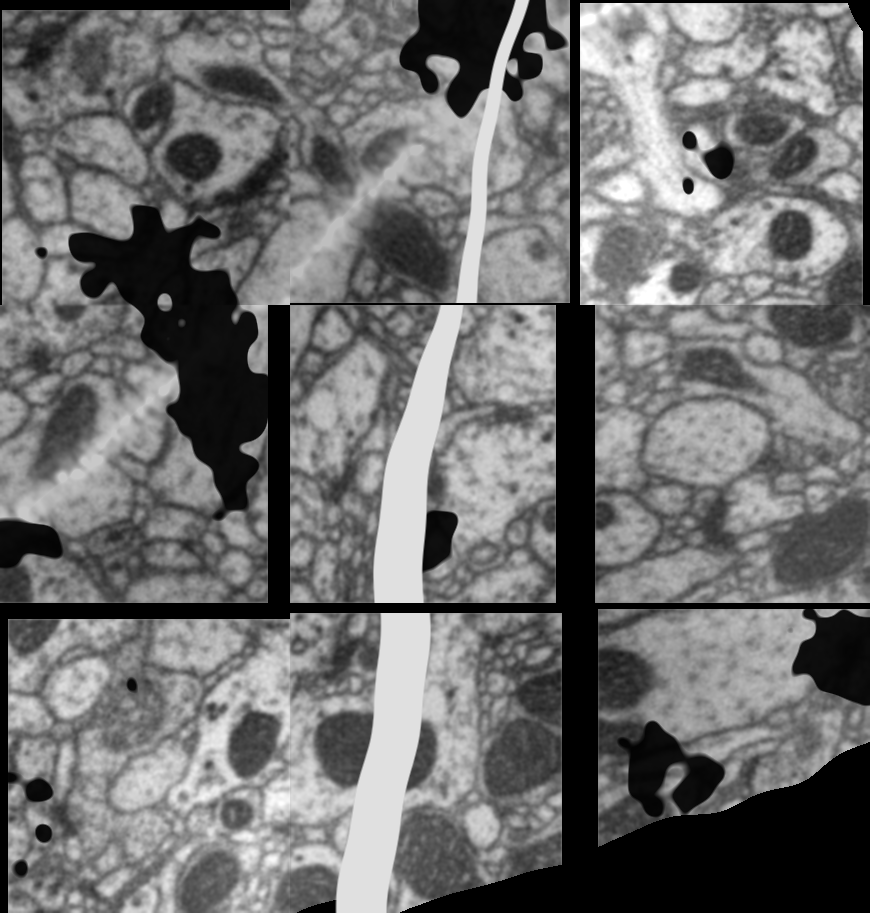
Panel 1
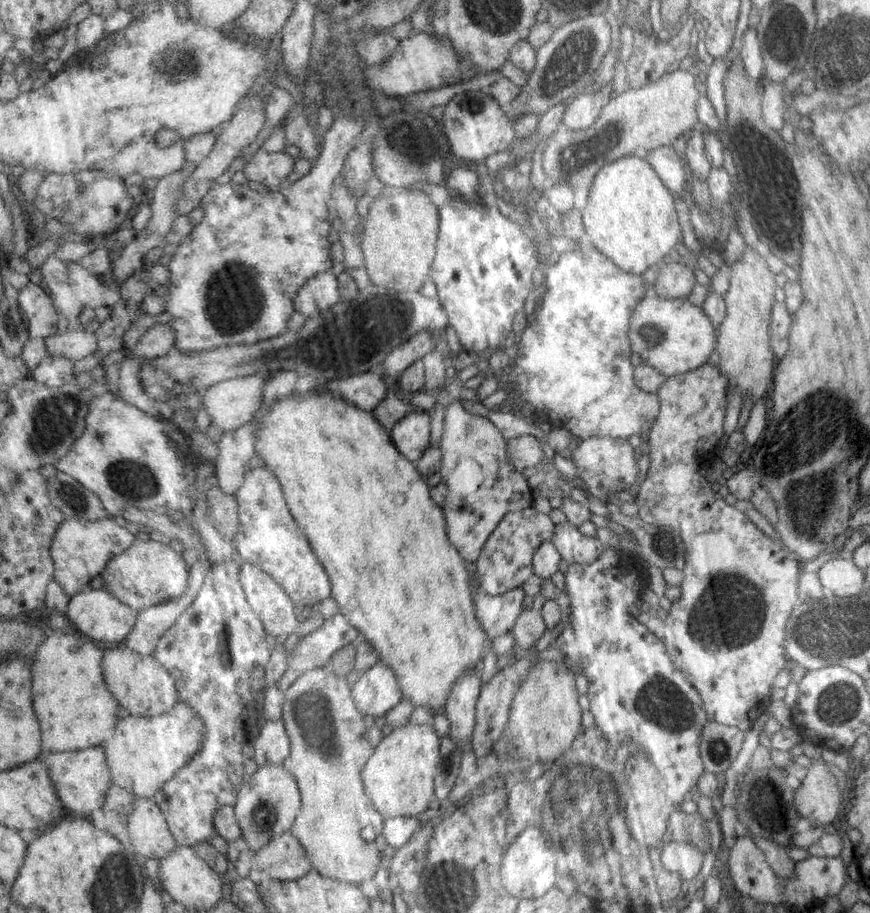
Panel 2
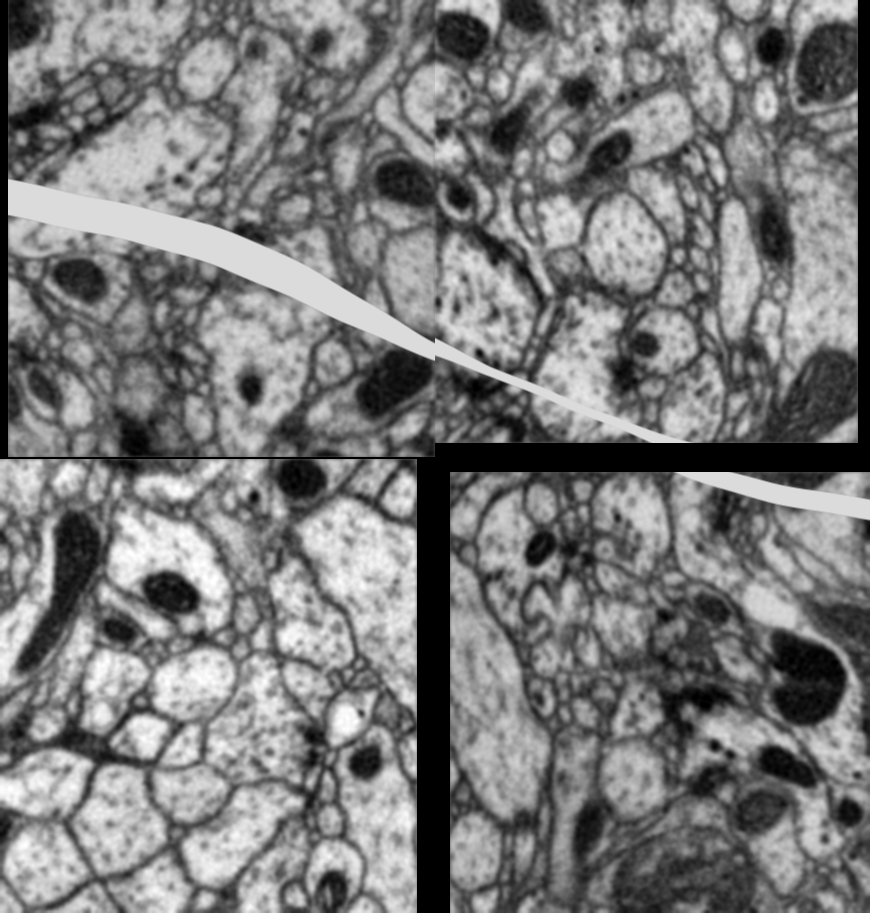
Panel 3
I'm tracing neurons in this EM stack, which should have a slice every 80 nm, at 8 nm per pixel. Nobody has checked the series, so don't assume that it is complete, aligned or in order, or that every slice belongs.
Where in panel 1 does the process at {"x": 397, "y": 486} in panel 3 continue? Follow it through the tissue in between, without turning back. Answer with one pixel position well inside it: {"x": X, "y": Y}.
{"x": 333, "y": 331}

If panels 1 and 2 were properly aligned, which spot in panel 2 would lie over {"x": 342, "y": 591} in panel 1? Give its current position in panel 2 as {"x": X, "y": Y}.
{"x": 597, "y": 532}

